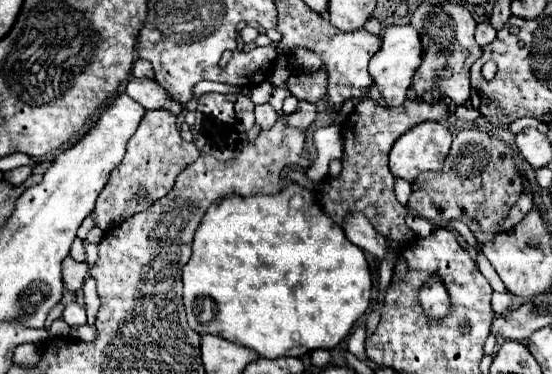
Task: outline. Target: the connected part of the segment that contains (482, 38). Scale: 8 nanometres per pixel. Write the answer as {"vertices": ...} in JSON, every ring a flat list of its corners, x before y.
{"vertices":[[480,22,480,24,476,26,476,42,478,42,480,46,490,44,490,42,494,40,494,36,496,36,496,28,494,28,490,22]]}

